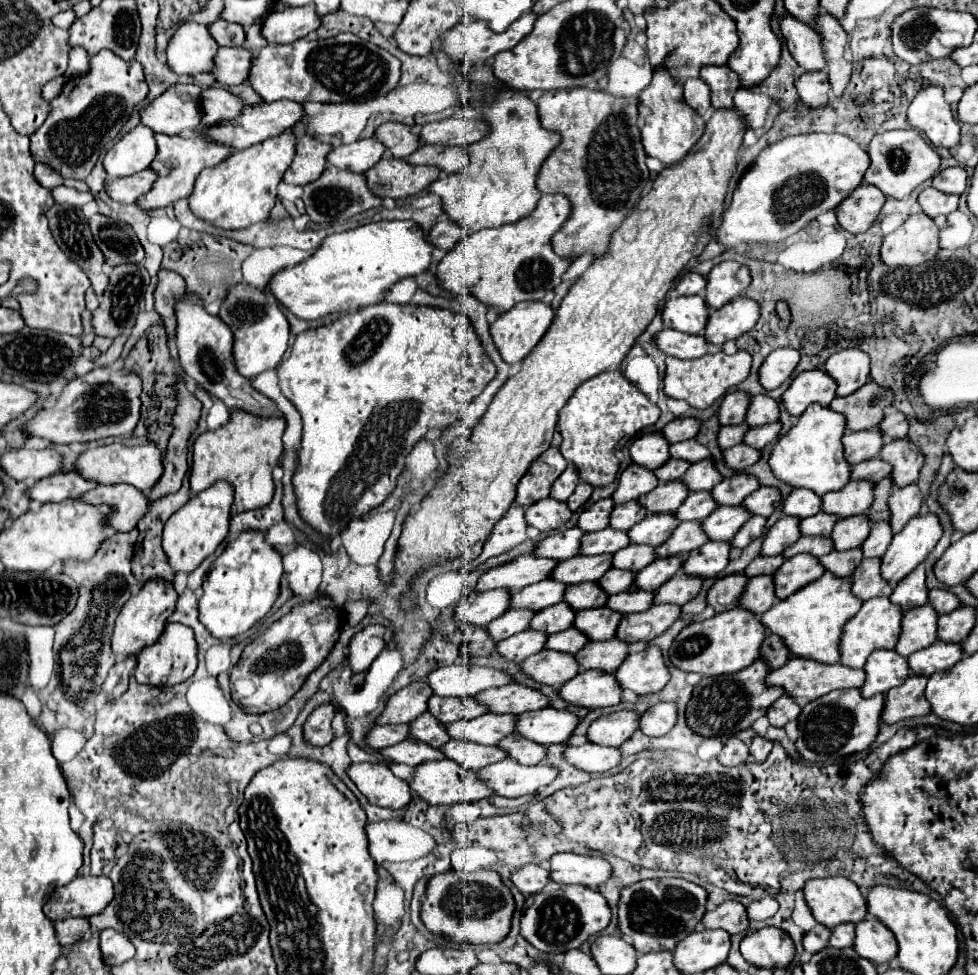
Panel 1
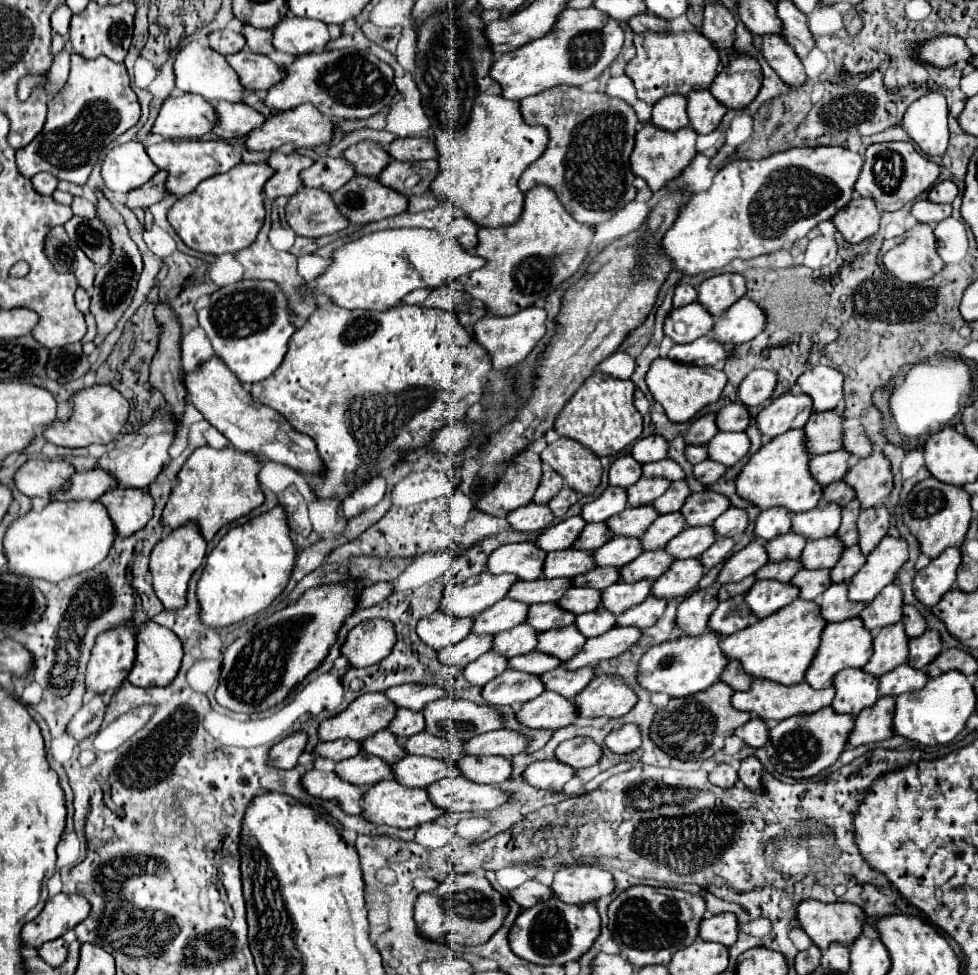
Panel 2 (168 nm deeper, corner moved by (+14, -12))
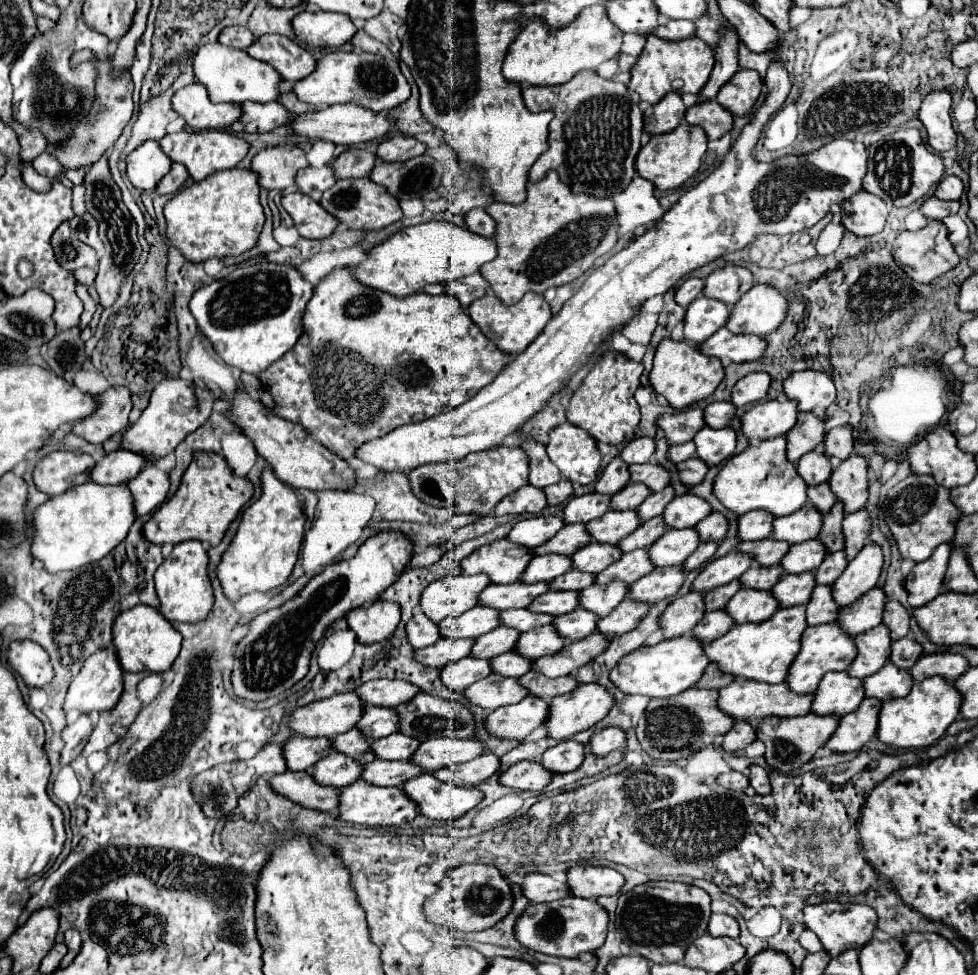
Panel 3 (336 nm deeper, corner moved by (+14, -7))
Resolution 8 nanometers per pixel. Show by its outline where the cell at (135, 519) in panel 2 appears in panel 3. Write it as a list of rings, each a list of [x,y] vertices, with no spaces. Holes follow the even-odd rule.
[[[150,465],[142,469],[136,479],[128,481],[128,489],[134,495],[136,511],[142,517],[164,503],[170,489],[168,471],[160,471],[156,465]]]

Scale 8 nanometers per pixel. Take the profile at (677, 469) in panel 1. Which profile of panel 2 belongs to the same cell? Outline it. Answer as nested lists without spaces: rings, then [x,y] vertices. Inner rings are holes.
[[[642,476],[636,484],[632,484],[628,492],[628,506],[644,506],[652,504],[656,498],[660,498],[670,486],[670,480],[662,478],[646,478]]]

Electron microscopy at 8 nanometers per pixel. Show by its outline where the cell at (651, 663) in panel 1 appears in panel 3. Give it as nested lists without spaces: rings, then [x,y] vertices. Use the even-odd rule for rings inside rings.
[[[596,683],[578,685],[574,691],[554,697],[548,707],[548,717],[544,727],[548,737],[556,741],[566,741],[572,735],[590,729],[600,719],[604,719],[614,703],[614,697]]]

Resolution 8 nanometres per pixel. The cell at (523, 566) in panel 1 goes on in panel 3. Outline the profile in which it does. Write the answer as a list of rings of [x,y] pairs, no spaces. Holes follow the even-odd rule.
[[[450,575],[438,579],[422,591],[420,609],[430,621],[440,623],[478,605],[478,595],[486,585],[490,585],[486,575]]]

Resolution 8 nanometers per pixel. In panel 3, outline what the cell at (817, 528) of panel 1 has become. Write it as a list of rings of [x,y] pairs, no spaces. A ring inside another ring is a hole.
[[[762,539],[762,541],[744,541],[738,543],[734,547],[738,553],[746,553],[752,555],[754,561],[762,567],[770,567],[770,565],[778,565],[780,559],[788,553],[790,545],[782,543],[782,541],[774,541],[774,539]]]

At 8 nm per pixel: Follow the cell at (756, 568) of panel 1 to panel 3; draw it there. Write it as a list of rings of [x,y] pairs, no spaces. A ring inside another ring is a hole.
[[[732,581],[728,585],[722,585],[722,587],[716,587],[712,591],[708,591],[704,595],[704,603],[706,603],[706,611],[718,611],[718,609],[724,609],[726,603],[730,601],[730,597],[740,589],[740,581]]]

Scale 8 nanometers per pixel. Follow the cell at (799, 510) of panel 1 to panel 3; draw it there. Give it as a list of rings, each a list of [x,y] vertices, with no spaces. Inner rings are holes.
[[[750,511],[738,517],[738,537],[740,541],[760,541],[770,537],[774,517],[766,511]]]

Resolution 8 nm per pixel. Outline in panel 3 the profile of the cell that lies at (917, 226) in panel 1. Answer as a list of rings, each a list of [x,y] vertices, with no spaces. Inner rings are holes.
[[[930,221],[924,229],[910,233],[910,245],[898,247],[894,257],[918,283],[930,283],[960,263],[960,255],[954,251],[942,221]]]

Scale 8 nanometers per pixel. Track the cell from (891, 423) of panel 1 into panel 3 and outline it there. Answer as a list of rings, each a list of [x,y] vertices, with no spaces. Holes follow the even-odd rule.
[[[844,425],[844,427],[834,427],[834,429],[826,431],[826,439],[822,445],[824,445],[824,455],[838,457],[844,461],[854,449],[852,427]]]

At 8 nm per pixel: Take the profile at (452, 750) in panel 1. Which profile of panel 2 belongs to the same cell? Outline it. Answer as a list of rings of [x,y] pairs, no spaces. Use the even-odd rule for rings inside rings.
[[[406,756],[396,762],[392,770],[398,782],[414,788],[428,788],[446,776],[460,776],[460,772],[446,760],[434,760],[428,756]]]

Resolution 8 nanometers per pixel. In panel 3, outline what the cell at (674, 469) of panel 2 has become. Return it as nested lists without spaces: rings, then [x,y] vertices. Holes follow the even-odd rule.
[[[656,463],[630,465],[628,471],[630,471],[630,481],[632,483],[644,483],[652,493],[662,491],[670,483],[670,473]]]

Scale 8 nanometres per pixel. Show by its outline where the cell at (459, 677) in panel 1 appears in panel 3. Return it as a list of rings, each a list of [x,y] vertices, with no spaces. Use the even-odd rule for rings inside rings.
[[[382,679],[382,681],[364,683],[354,693],[362,699],[364,705],[396,707],[396,705],[408,703],[418,693],[418,687],[406,681],[398,681],[398,679]]]

